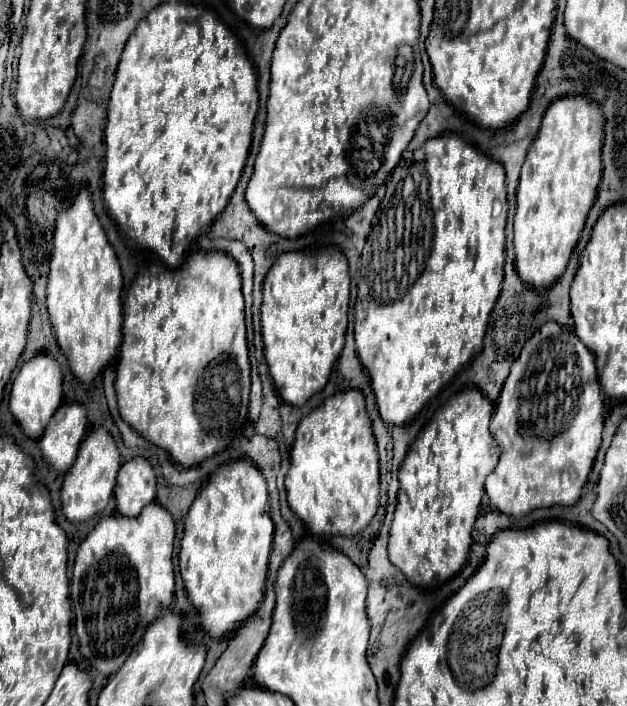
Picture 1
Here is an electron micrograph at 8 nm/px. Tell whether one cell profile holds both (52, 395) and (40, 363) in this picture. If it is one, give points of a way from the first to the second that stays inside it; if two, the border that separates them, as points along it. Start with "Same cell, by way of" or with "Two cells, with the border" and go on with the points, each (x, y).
Same cell, by way of (45, 382)

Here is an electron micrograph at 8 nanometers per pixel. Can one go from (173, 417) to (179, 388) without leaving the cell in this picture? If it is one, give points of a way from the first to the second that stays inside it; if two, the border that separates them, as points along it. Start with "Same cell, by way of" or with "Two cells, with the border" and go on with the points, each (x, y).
Same cell, by way of (176, 403)

